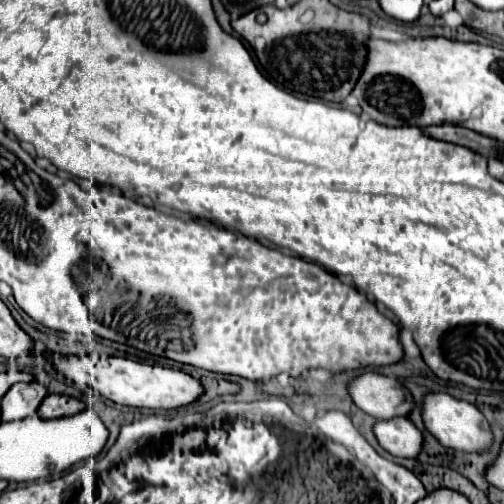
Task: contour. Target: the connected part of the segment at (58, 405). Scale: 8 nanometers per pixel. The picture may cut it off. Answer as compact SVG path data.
M48 394L38 408L40 418L64 418L86 410L86 404L78 398L64 396L64 394Z

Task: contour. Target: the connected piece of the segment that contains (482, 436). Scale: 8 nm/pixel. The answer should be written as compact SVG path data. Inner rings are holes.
M444 392L426 394L426 398L424 398L424 424L440 440L442 446L454 448L460 452L470 452L470 454L486 452L494 440L490 424L486 422L484 414L474 404L464 402L464 400L456 400Z

